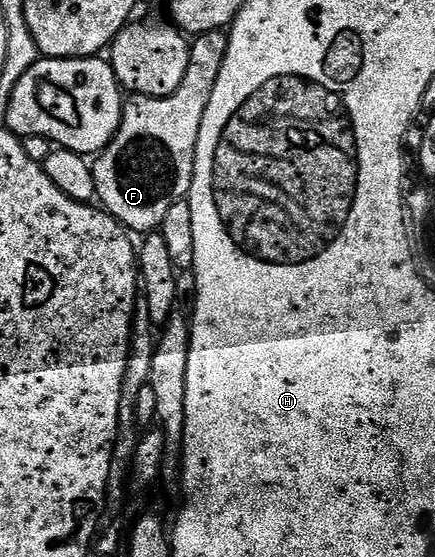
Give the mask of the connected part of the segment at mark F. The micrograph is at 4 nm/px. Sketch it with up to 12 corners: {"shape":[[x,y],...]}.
{"shape":[[226,31],[172,96],[128,95],[94,157],[102,211],[159,230],[188,199]]}

